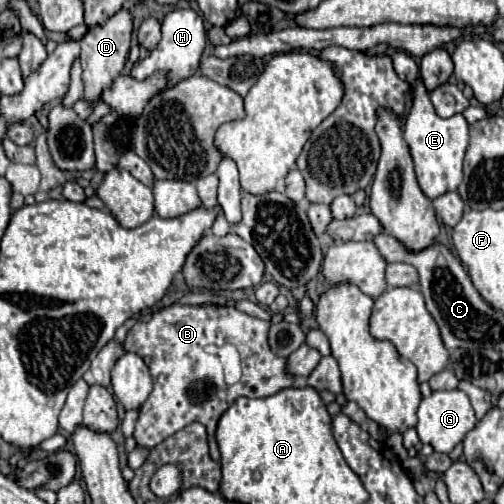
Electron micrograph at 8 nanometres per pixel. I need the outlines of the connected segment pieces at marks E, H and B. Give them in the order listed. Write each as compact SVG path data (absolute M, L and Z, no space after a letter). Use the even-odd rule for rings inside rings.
M422 81L414 89L410 115L404 123L404 141L410 145L418 185L428 199L436 199L448 191L456 191L462 181L462 161L468 149L468 123L462 115L442 119L436 115Z
M174 9L162 21L160 43L148 53L146 59L138 61L138 65L132 67L130 75L138 81L144 81L146 77L150 77L158 71L166 71L166 89L172 89L174 85L192 77L198 71L204 47L206 47L206 29L204 29L202 17L192 9Z
M178 303L160 309L158 313L154 313L154 317L150 321L138 321L128 331L124 347L126 347L126 351L132 351L144 359L144 363L148 365L148 369L152 373L154 391L150 393L150 399L140 407L140 417L136 421L136 429L134 429L136 443L140 447L154 449L156 445L160 445L164 439L168 439L176 431L198 421L208 431L210 457L214 461L220 461L220 451L216 445L216 425L218 425L218 419L222 417L222 413L238 397L268 397L268 395L278 393L280 389L294 385L294 377L286 375L286 359L278 359L268 347L268 339L266 339L268 327L270 327L270 321L250 317L234 307L218 309L218 307L190 307L190 305L178 305ZM220 343L232 343L240 351L240 357L242 357L242 379L238 383L234 383L232 387L226 385L224 379L212 377L212 365L210 365L210 355L206 353L206 347L222 347L217 346Z

